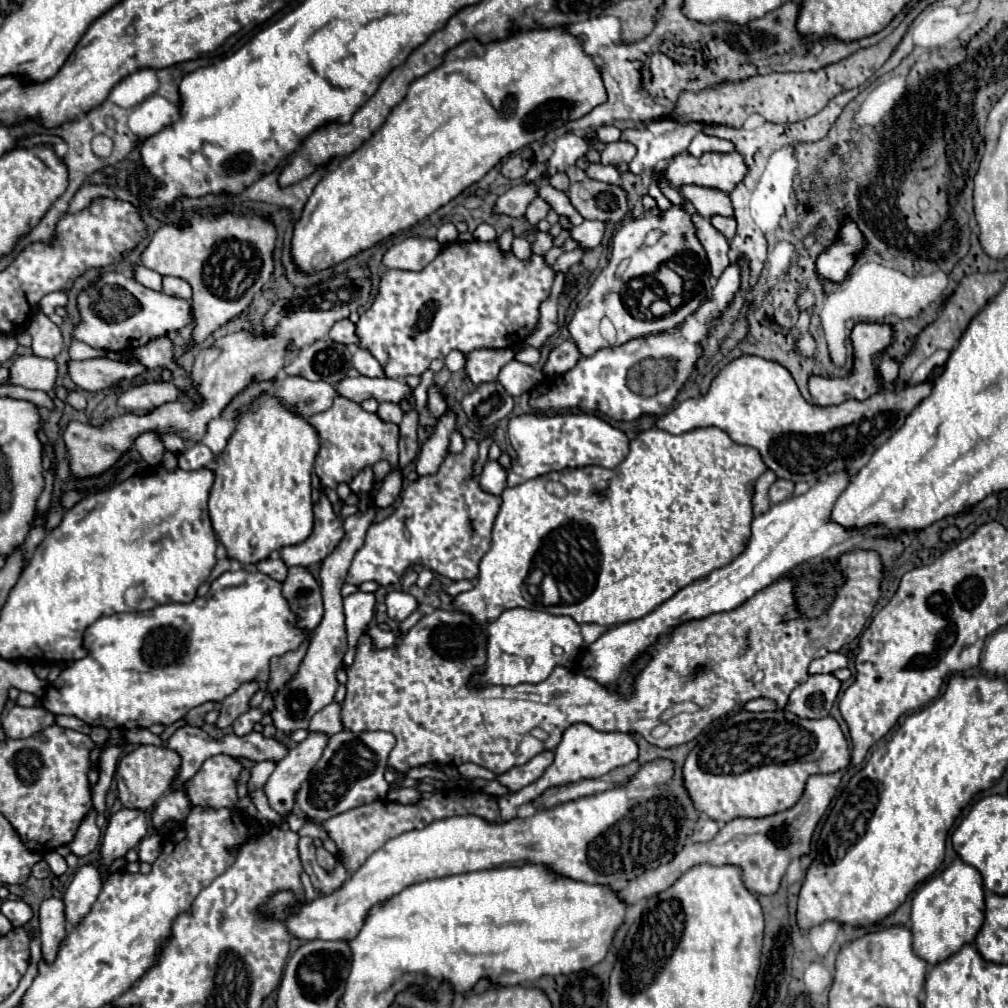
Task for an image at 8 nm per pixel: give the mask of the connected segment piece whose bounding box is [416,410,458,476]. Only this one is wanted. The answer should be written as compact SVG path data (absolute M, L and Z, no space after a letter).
M448 410L436 422L434 434L424 442L416 460L416 472L420 476L435 474L439 470L440 464L446 460L448 446L450 446L450 434L456 428L456 418L458 418L456 412Z

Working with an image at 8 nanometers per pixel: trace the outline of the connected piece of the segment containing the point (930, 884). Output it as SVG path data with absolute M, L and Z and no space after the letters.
M956 858L946 870L922 882L912 898L914 952L930 964L950 958L964 944L972 944L984 920L982 874Z

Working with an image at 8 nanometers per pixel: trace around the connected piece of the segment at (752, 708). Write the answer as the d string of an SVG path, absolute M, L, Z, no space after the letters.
M766 698L750 700L744 704L744 710L748 710L748 712L764 712L764 710L774 710L774 708L776 708L774 700L766 700Z

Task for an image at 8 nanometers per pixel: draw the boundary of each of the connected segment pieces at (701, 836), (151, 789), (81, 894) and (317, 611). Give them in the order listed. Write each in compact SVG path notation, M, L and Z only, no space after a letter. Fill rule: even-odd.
M700 818L700 820L696 822L690 838L692 838L694 842L708 842L708 840L712 840L712 838L716 836L718 830L720 830L718 822L714 822L714 820L710 820L710 818Z
M138 746L130 754L126 754L120 760L118 772L116 772L118 798L122 806L138 808L138 810L148 810L150 806L154 806L160 796L172 790L172 782L180 772L180 764L182 764L182 758L166 746Z
M82 866L74 876L72 884L64 894L64 916L70 924L70 930L82 922L82 916L90 912L94 900L102 890L102 876L96 866Z
M304 566L290 568L282 592L298 614L298 626L314 630L322 620L322 594L310 570Z

